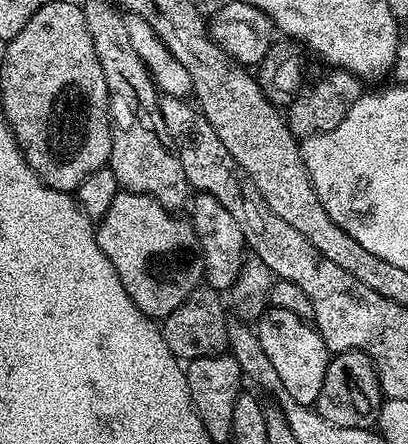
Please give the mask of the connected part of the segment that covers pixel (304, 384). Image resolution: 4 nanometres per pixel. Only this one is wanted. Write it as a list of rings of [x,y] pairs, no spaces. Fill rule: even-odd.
[[[269,307],[264,310],[259,321],[255,322],[254,332],[258,343],[262,343],[262,351],[266,351],[270,358],[270,364],[278,370],[278,379],[282,379],[282,387],[286,387],[286,395],[303,405],[315,406],[330,360],[326,343],[315,324],[302,320],[290,311]]]

